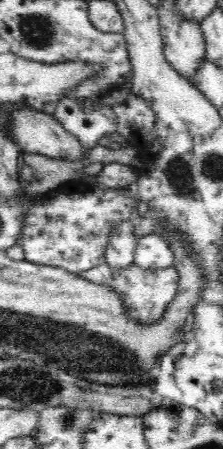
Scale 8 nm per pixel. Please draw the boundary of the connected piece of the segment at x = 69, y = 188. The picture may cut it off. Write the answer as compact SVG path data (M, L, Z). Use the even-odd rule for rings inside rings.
M82 181L66 182L42 196L27 207L26 225L19 245L23 247L24 259L32 263L63 267L72 273L88 271L105 262L105 249L113 226L119 221L139 223L142 213L137 209L140 201L128 190L102 188Z

